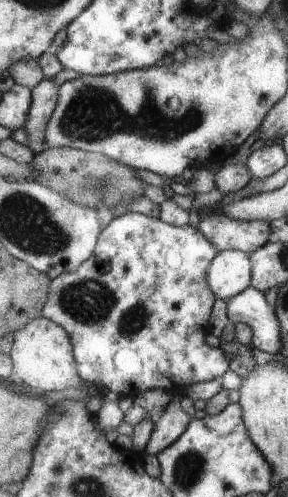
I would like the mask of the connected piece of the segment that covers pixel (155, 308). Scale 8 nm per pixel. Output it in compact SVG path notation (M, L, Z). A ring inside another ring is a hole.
M127 213L120 217L115 217L105 230L102 230L97 249L93 255L77 270L62 274L54 278L49 286L48 301L45 303L45 309L42 310L42 317L57 323L70 338L73 347L73 358L76 362L77 374L81 380L87 380L98 384L105 392L114 392L120 398L126 398L129 394L134 396L136 393L142 393L151 389L166 390L166 392L183 393L191 385L198 385L200 382L209 382L218 379L226 370L228 370L228 360L222 352L222 348L212 348L206 343L206 326L208 318L212 312L212 306L216 298L210 291L208 284L209 265L217 257L216 247L201 234L196 227L189 225L184 227L174 227L164 223L160 219L154 219L141 213Z

